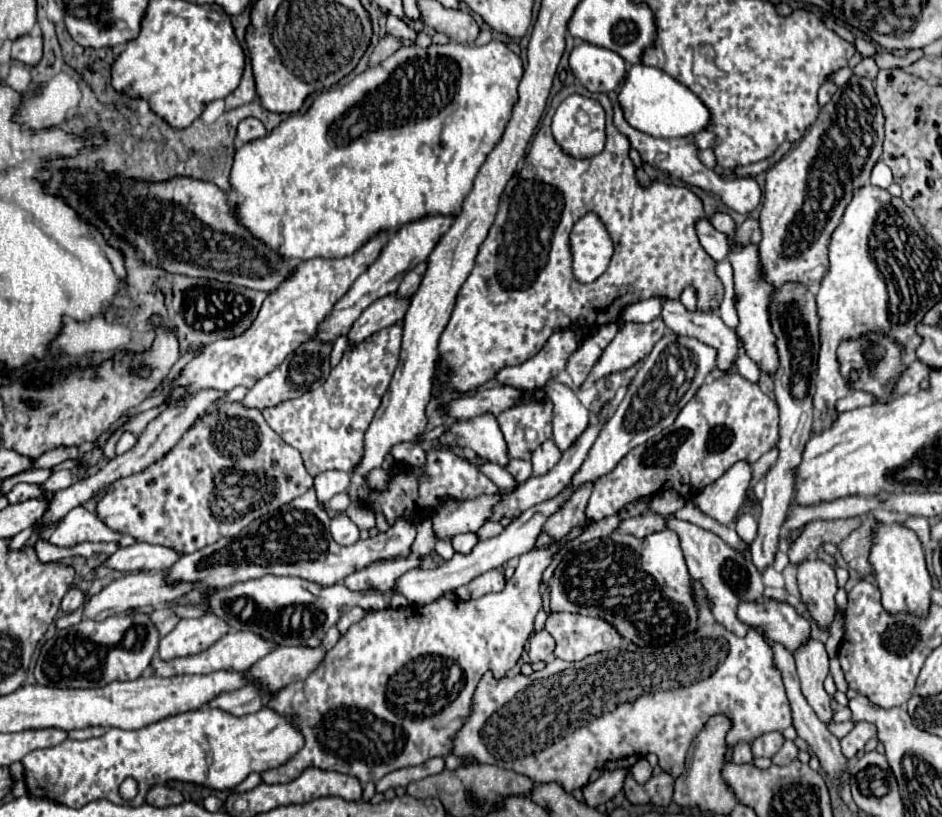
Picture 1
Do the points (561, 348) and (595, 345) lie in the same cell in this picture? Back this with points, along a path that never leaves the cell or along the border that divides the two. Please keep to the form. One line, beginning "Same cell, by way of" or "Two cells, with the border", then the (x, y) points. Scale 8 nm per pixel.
Two cells, with the border (575, 390), (573, 380), (569, 373), (565, 371), (565, 367), (569, 357), (580, 347), (582, 339)

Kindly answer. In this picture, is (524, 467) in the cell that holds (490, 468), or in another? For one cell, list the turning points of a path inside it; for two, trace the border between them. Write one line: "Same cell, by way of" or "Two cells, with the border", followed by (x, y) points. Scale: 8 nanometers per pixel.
Two cells, with the border (506, 466), (507, 471), (522, 484)

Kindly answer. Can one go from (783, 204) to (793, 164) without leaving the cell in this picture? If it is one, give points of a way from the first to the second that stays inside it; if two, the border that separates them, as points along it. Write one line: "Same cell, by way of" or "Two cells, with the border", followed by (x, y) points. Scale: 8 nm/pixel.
Same cell, by way of (796, 187)

